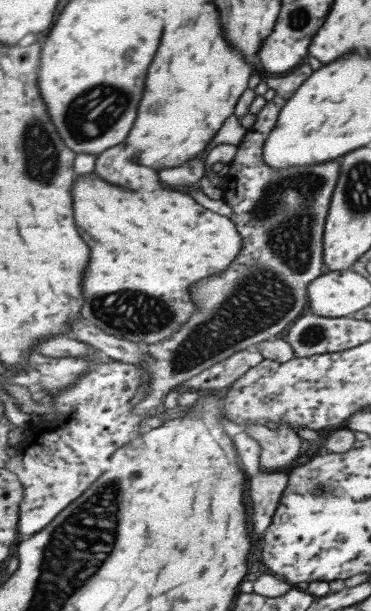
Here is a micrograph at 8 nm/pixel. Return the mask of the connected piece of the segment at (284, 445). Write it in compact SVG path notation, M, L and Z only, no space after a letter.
M244 423L244 432L252 436L260 446L260 468L277 472L300 454L300 437L288 423L278 423L274 430L265 425Z

